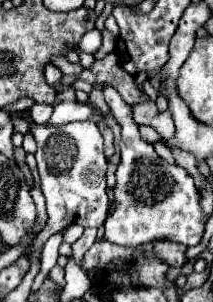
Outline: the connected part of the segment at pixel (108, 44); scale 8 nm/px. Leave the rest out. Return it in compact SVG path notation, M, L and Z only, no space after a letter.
M104 29L102 31L102 35L103 35L102 45L94 54L95 60L104 58L107 54L114 51L116 47L117 39L110 31Z

